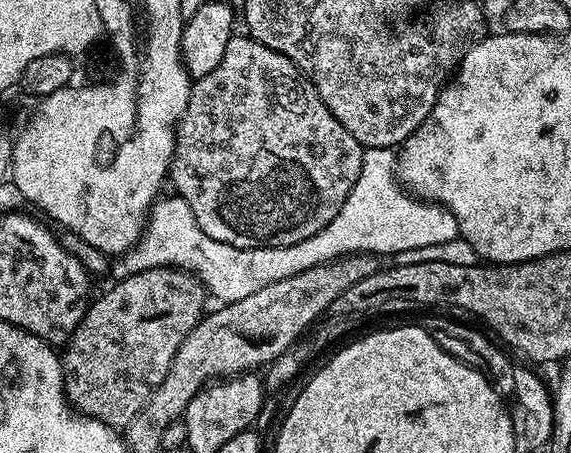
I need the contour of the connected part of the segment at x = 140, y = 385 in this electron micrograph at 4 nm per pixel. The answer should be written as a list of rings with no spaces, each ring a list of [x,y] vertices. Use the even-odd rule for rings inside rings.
[[[167,265],[112,283],[106,293],[90,300],[79,327],[64,346],[65,395],[74,409],[108,425],[124,427],[163,383],[175,351],[201,322],[207,290],[189,270]]]

